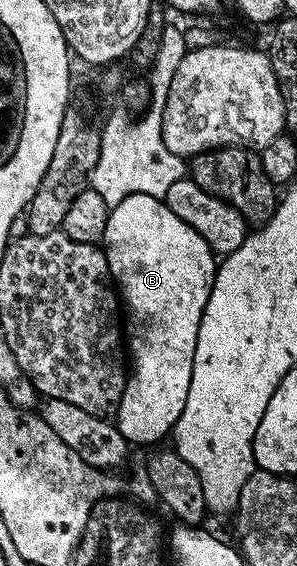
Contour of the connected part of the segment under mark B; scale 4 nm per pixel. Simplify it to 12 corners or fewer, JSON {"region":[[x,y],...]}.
{"region":[[165,199],[111,208],[102,244],[132,361],[127,445],[173,433],[216,253]]}

